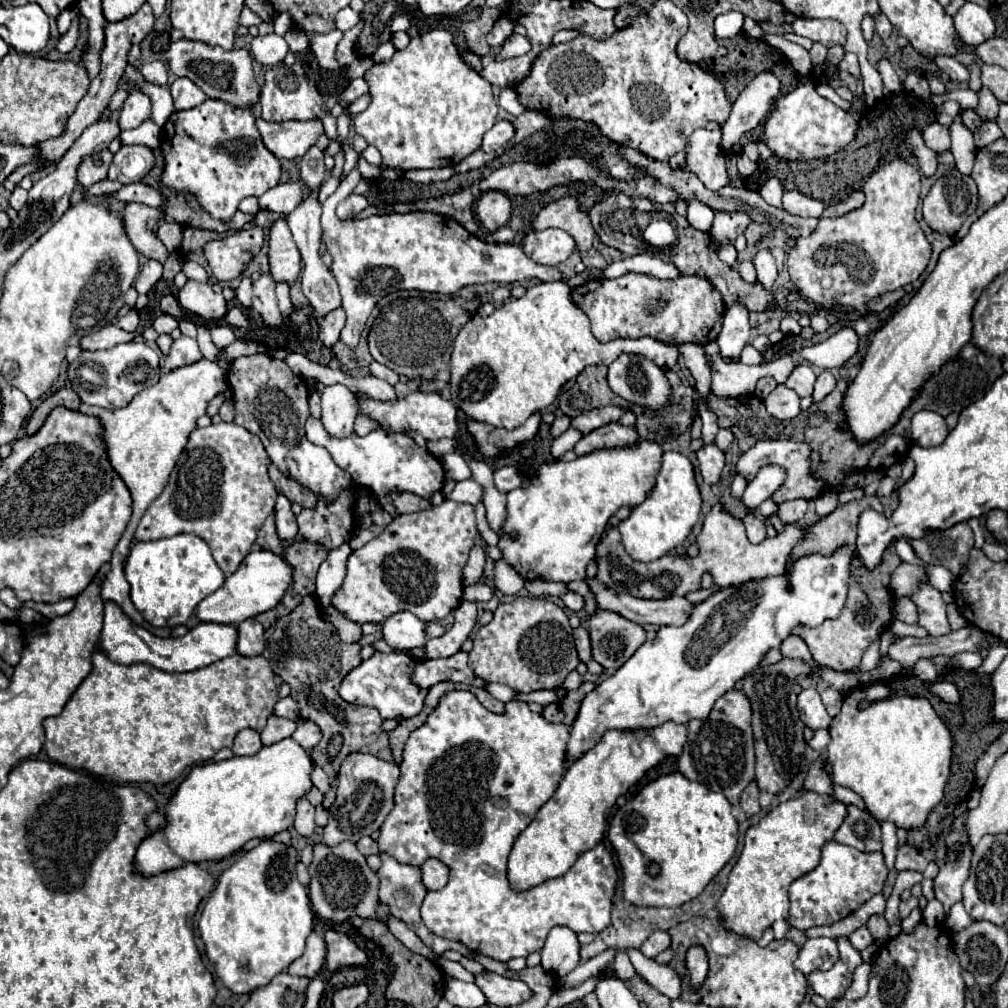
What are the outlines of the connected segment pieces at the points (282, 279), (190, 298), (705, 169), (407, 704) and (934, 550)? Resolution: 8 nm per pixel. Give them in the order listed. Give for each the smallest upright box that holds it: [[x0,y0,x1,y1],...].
[[269,219,301,285],[179,281,227,319],[683,127,729,191],[339,651,427,721],[909,521,973,577]]

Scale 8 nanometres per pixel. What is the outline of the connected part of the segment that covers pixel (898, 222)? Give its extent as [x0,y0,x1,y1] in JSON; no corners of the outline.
[787,159,931,315]

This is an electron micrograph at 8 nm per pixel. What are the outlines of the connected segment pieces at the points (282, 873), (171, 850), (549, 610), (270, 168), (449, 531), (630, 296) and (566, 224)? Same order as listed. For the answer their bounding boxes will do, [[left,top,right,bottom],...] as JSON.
[[199,843,313,995],[133,737,313,877],[469,597,579,693],[159,99,281,221],[331,501,475,623],[571,273,725,345],[533,197,595,251]]

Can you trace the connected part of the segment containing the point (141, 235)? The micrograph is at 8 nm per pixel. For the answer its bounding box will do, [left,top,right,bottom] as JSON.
[119,203,169,263]

